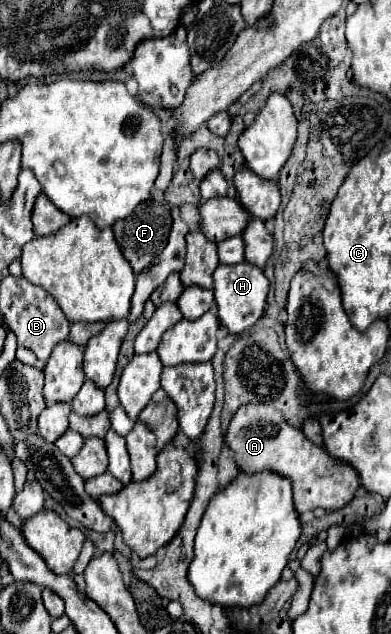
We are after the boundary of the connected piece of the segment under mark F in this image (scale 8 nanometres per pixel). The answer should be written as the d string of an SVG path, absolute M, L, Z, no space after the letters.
M152 196L150 200L142 202L128 218L118 220L112 230L116 236L116 242L124 254L124 258L130 262L134 274L142 272L144 268L148 268L158 254L164 250L166 242L168 242L168 232L172 228L172 216L170 216L170 204L162 198L162 196Z

